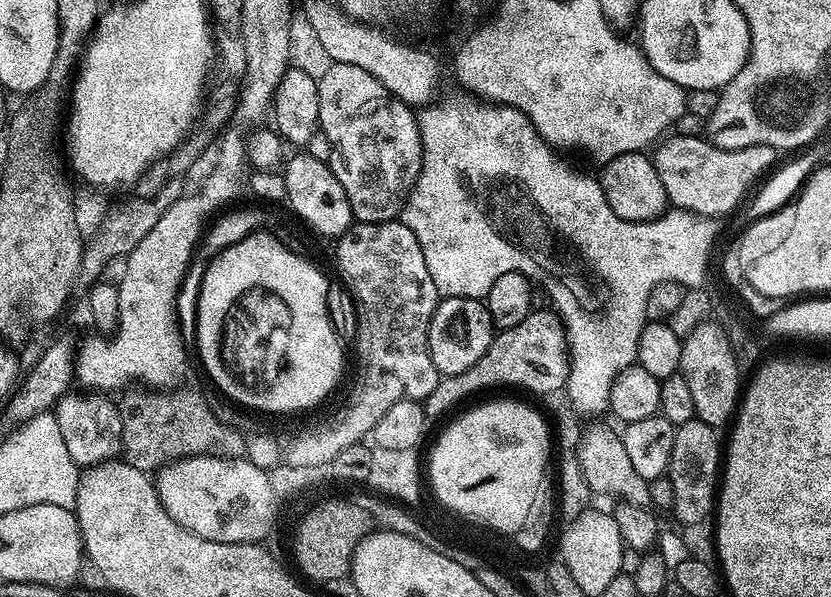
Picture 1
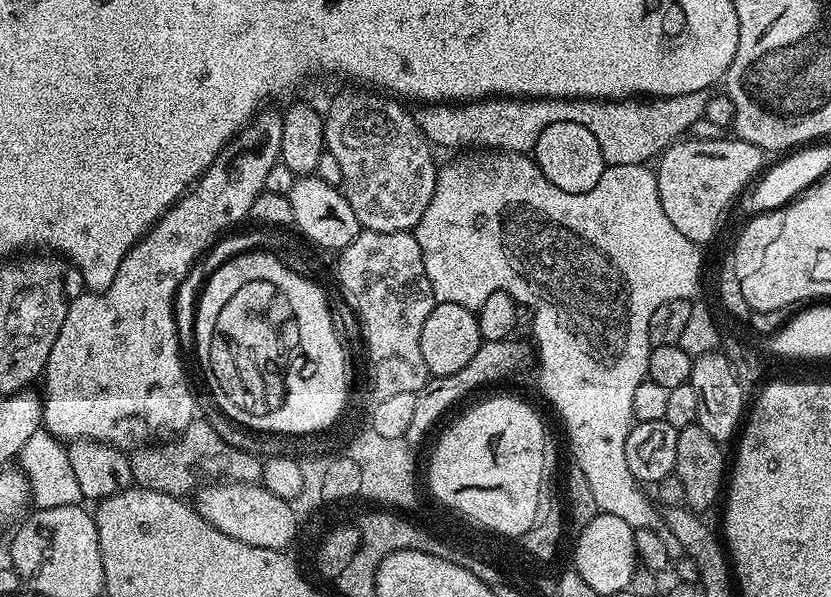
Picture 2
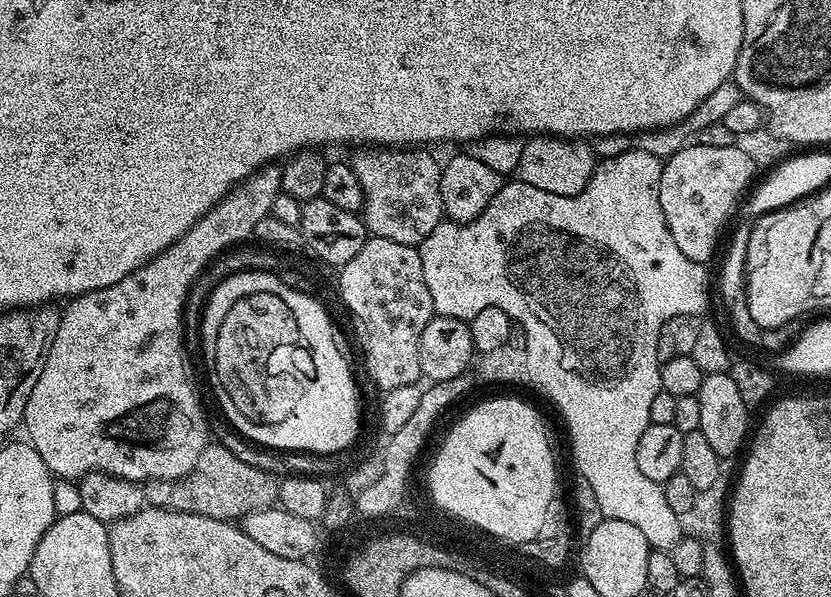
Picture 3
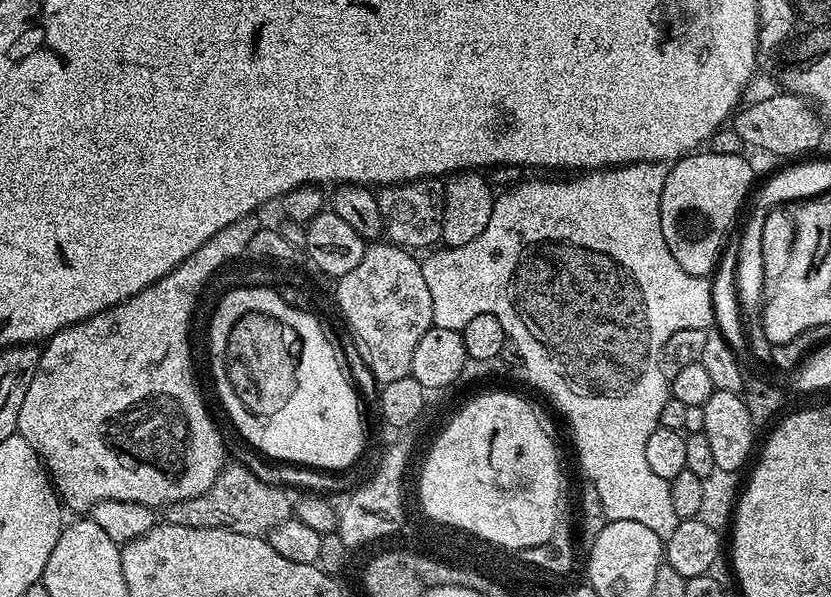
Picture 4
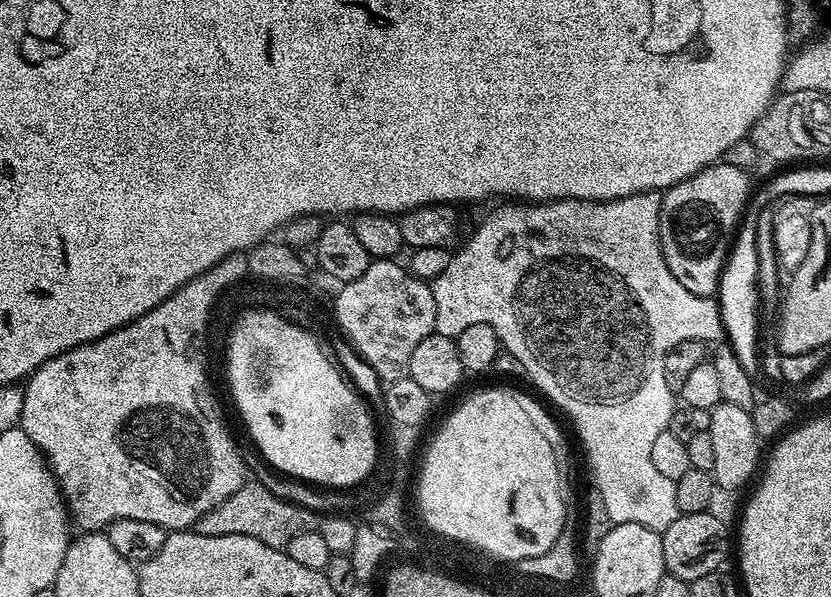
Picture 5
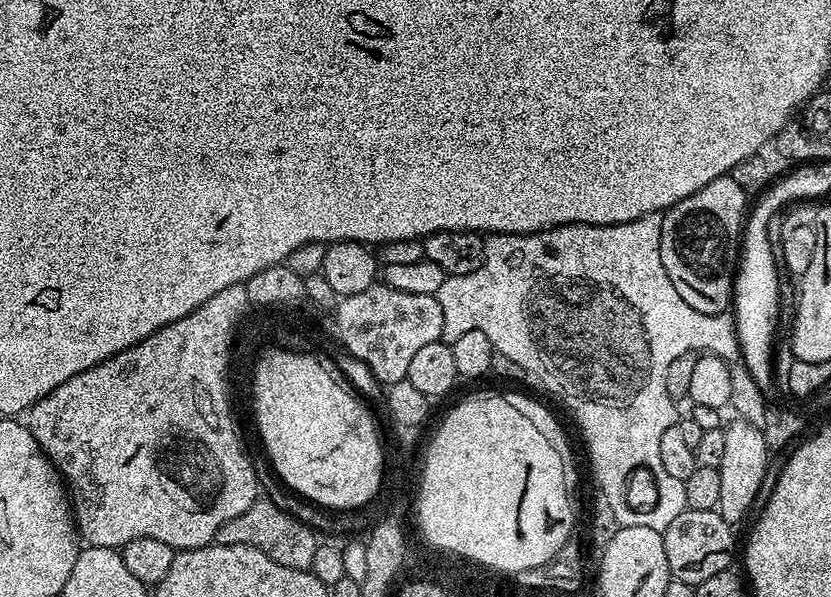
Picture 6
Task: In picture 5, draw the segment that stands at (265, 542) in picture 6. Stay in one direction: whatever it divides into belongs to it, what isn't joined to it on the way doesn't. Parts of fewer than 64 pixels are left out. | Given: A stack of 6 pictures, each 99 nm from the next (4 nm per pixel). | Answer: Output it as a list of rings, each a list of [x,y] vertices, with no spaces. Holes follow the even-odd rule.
[[[245,482],[226,502],[222,502],[212,512],[207,512],[194,525],[195,531],[207,536],[222,534],[246,534],[266,542],[271,548],[287,549],[290,538],[300,532],[317,531],[321,517],[302,505],[292,504],[277,494],[272,494],[266,486],[257,482]]]

